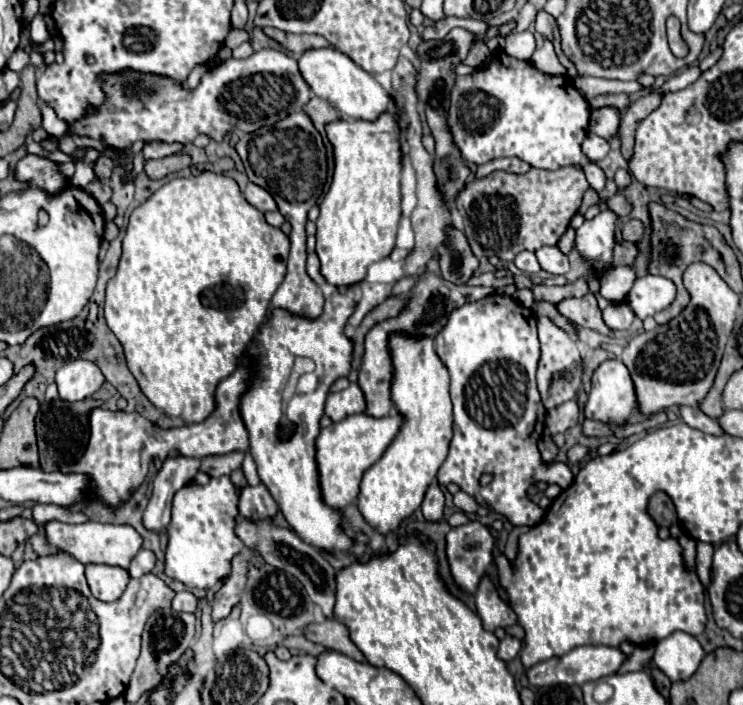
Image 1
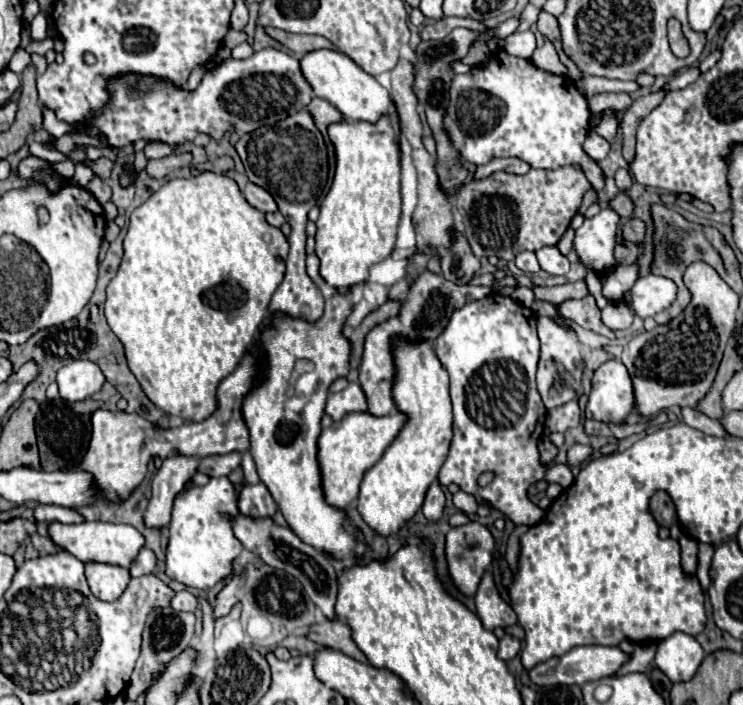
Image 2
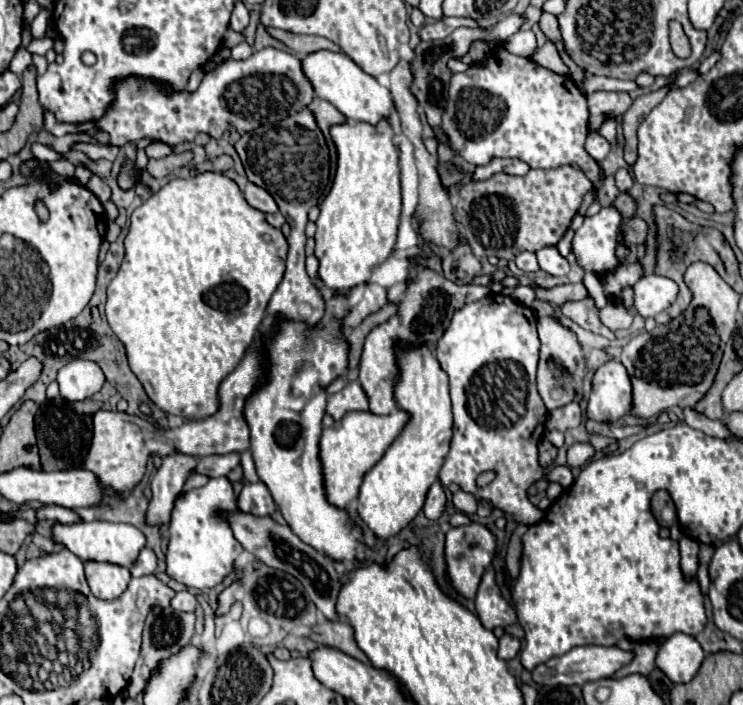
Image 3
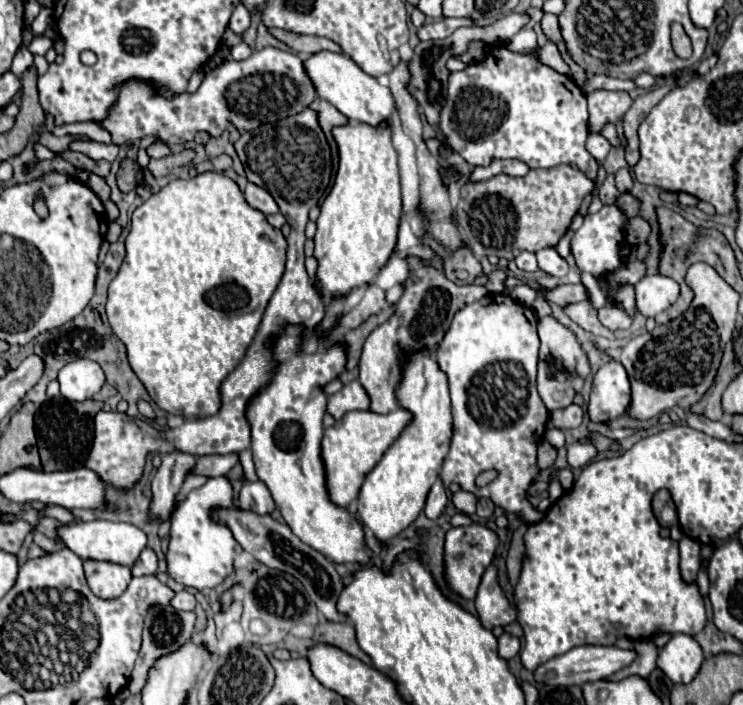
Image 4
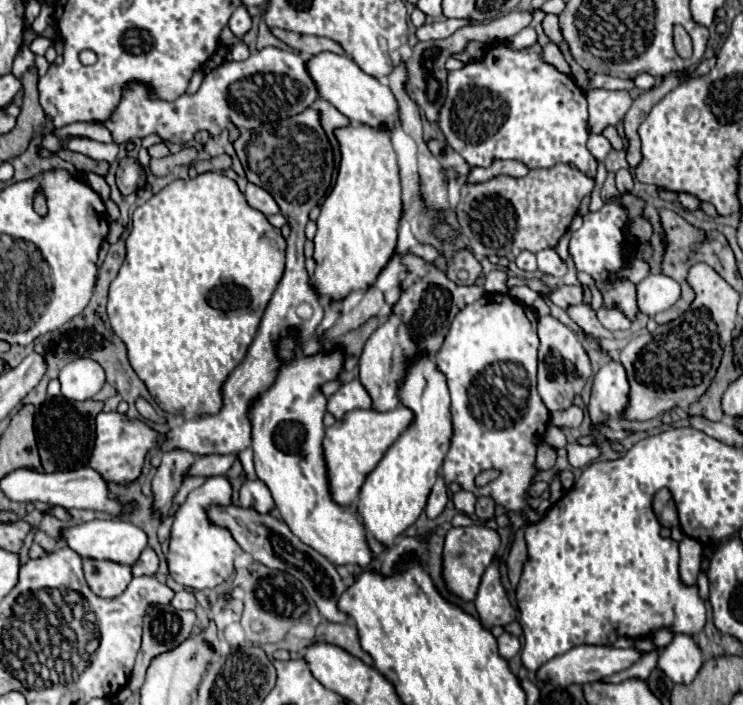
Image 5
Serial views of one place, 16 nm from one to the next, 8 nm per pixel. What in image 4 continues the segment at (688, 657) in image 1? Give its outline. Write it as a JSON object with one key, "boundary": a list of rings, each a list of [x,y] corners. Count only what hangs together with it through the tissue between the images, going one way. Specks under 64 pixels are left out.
{"boundary":[[[674,634],[658,654],[658,668],[674,682],[688,684],[698,674],[704,662],[702,648],[688,634]]]}

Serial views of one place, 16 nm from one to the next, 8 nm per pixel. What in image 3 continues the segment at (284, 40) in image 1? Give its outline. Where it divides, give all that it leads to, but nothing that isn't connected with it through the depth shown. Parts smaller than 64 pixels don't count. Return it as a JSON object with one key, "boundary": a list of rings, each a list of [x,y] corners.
{"boundary":[[[268,28],[268,32],[284,42],[294,54],[298,54],[298,58],[306,58],[308,54],[312,52],[318,52],[318,50],[332,50],[332,52],[340,52],[340,48],[330,42],[330,40],[324,40],[322,36],[304,36],[304,34],[292,34],[292,32],[286,32],[286,30],[280,30],[280,28]]]}

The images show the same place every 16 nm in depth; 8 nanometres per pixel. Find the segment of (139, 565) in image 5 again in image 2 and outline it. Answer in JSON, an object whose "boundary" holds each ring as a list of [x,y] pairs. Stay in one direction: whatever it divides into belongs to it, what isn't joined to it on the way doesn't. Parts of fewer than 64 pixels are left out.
{"boundary":[[[142,548],[138,558],[132,562],[130,566],[130,574],[136,578],[136,576],[144,576],[144,574],[152,574],[156,568],[156,556],[152,550],[148,548]]]}

